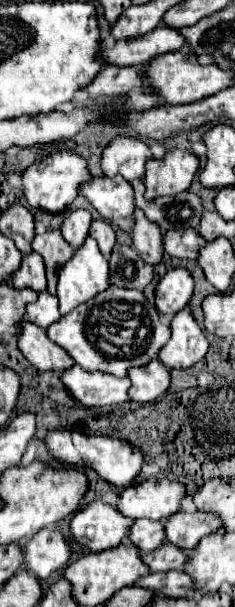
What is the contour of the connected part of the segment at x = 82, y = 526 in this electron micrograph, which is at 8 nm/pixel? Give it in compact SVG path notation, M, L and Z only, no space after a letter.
M93 501L75 513L71 519L71 535L91 551L105 551L121 545L135 519L125 517L117 507L103 501Z

